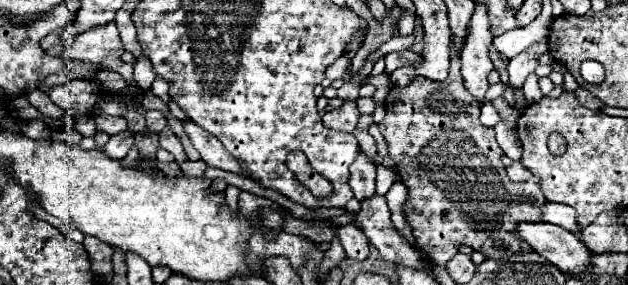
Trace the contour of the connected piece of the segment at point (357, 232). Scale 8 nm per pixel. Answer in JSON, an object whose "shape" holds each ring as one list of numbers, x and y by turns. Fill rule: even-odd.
{"shape":[[347,224,339,228,339,240,345,248,345,254,355,260,365,260,369,256,369,240,361,228,355,224]]}

